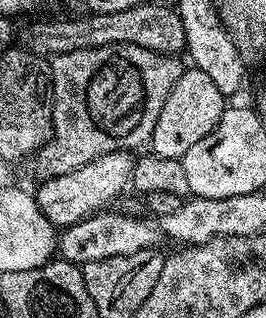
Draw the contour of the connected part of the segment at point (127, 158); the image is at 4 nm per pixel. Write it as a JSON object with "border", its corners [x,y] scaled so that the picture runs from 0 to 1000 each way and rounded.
{"border":[[[451,469],[402,487],[372,487],[372,500],[342,500],[335,513],[312,513],[312,525],[252,538],[218,557],[173,557],[150,572],[154,585],[132,594],[132,629],[154,673],[165,676],[203,714],[241,714],[297,701],[320,682],[342,682],[353,670],[391,660],[432,619],[466,601],[470,582],[489,579],[500,553],[500,509],[508,503],[496,478]]]}

